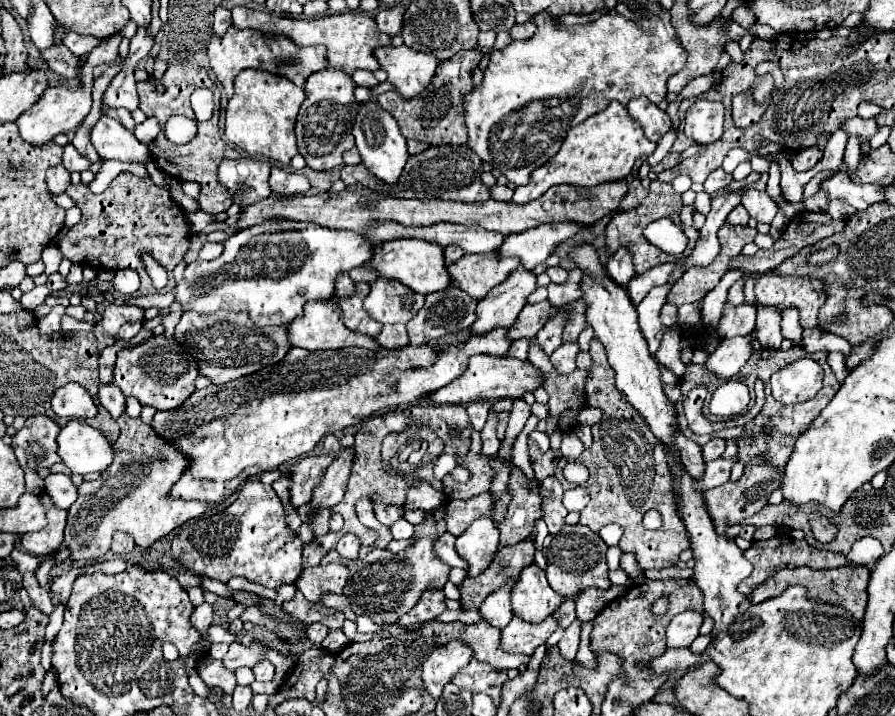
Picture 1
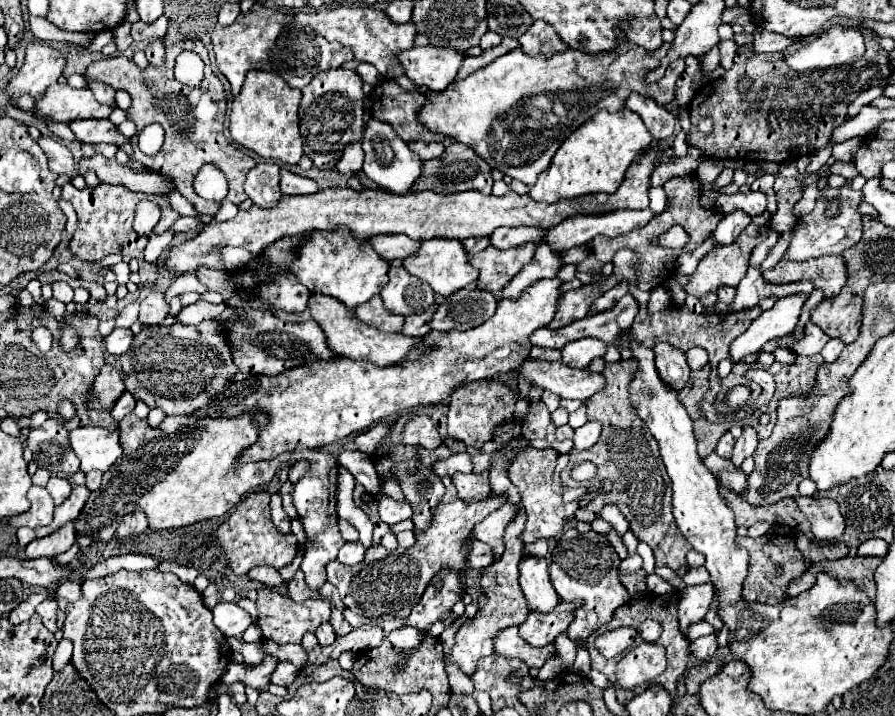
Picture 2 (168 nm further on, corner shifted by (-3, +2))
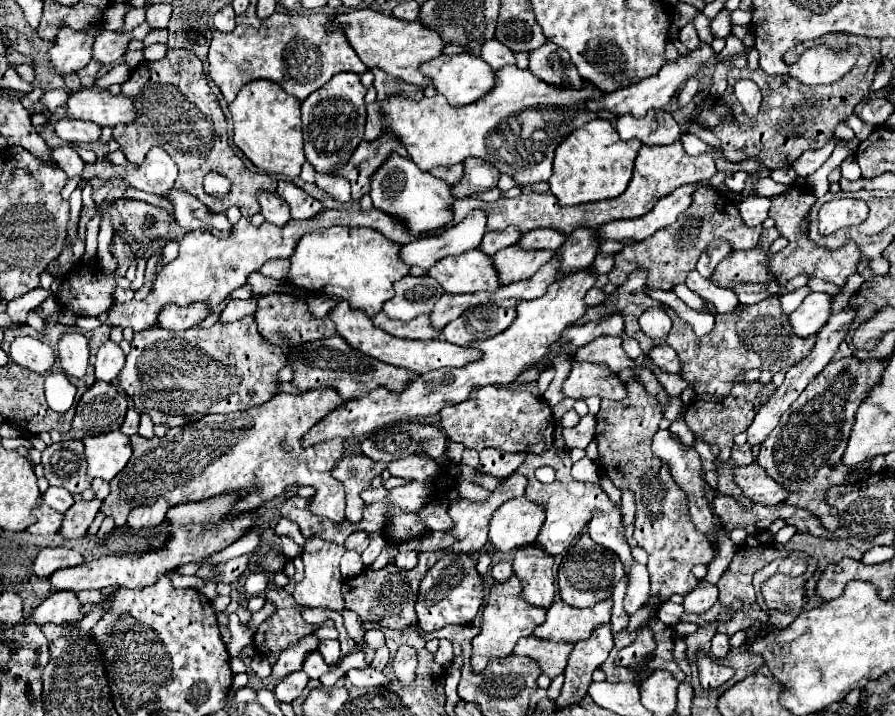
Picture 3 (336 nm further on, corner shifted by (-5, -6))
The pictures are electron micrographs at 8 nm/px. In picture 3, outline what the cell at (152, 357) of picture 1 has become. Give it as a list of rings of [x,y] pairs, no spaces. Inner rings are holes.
[[[247,315],[235,323],[215,323],[209,329],[191,327],[183,333],[167,331],[161,327],[151,327],[133,335],[131,353],[127,355],[125,367],[119,373],[119,385],[133,399],[139,413],[147,413],[153,423],[167,427],[179,427],[203,419],[211,413],[237,413],[249,407],[257,407],[269,401],[277,391],[277,373],[287,365],[287,357],[281,347],[267,343],[257,331],[253,315]]]

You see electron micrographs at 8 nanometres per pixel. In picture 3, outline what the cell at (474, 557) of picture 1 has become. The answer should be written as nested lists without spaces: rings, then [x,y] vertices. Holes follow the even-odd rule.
[[[525,497],[511,499],[493,513],[489,523],[489,543],[501,553],[527,547],[535,543],[543,521],[545,509],[541,505],[535,505]]]

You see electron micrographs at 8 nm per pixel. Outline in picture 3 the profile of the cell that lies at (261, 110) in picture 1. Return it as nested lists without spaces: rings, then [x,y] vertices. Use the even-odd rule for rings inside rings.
[[[261,79],[247,83],[243,91],[239,91],[235,103],[229,103],[233,115],[233,143],[261,171],[279,173],[289,179],[297,177],[305,163],[299,105],[301,101],[285,93],[279,83]]]

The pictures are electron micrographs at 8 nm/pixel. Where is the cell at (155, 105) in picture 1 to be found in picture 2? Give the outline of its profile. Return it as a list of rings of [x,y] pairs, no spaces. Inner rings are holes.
[[[189,39],[189,41],[179,41],[175,45],[169,45],[165,51],[165,63],[161,67],[147,65],[145,69],[141,69],[131,59],[124,56],[107,57],[107,59],[91,63],[87,67],[85,75],[89,79],[109,83],[111,87],[121,87],[131,95],[131,107],[127,109],[127,115],[131,121],[135,121],[137,131],[141,131],[143,127],[147,127],[151,123],[163,125],[165,141],[163,141],[161,151],[157,155],[143,155],[137,147],[137,139],[131,137],[131,145],[133,145],[131,159],[151,171],[171,177],[175,181],[179,193],[185,195],[185,199],[189,199],[197,207],[197,211],[215,215],[217,209],[221,207],[221,203],[217,203],[217,201],[201,199],[193,189],[193,179],[199,173],[199,167],[203,167],[205,163],[215,163],[225,173],[225,177],[229,181],[227,199],[231,203],[239,205],[247,199],[247,193],[243,191],[243,181],[245,181],[245,175],[257,165],[257,161],[253,157],[249,157],[247,153],[243,153],[241,149],[237,149],[235,145],[231,145],[223,135],[223,119],[225,119],[225,105],[227,105],[225,89],[223,89],[223,83],[219,81],[219,77],[213,75],[211,63],[207,57],[207,49],[199,39]],[[185,49],[199,53],[199,57],[205,61],[205,77],[199,87],[181,85],[173,77],[175,59]],[[169,97],[179,97],[183,101],[167,101]],[[183,133],[187,133],[187,137],[181,137]]]

